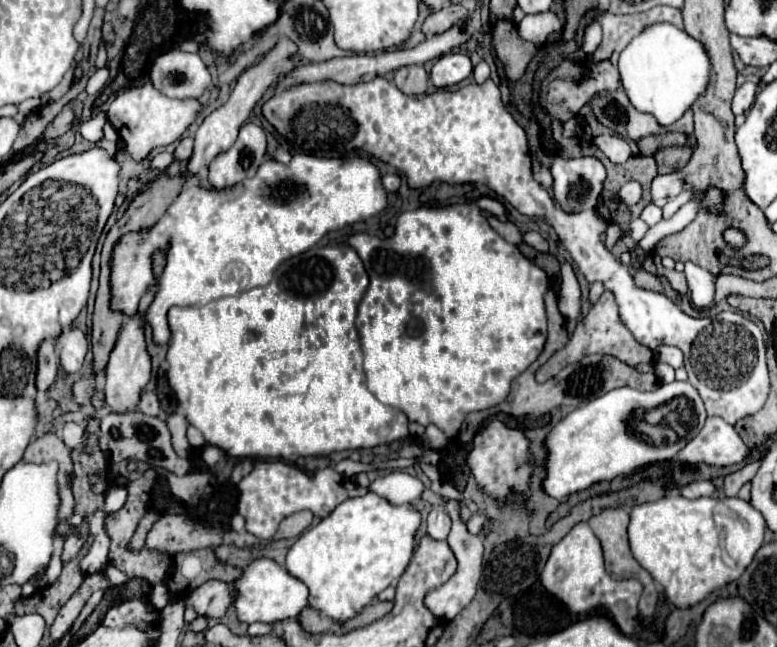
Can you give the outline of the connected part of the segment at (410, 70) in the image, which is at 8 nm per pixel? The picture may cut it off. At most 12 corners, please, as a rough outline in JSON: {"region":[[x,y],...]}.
{"region":[[422,65],[396,71],[396,87],[406,95],[422,95],[428,73]]}

